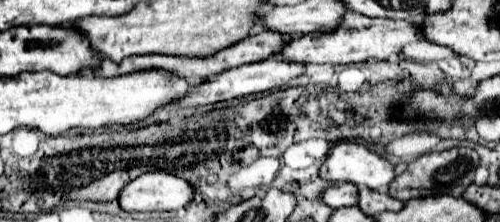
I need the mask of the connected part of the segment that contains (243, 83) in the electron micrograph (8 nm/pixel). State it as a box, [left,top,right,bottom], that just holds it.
[179,58,305,106]

